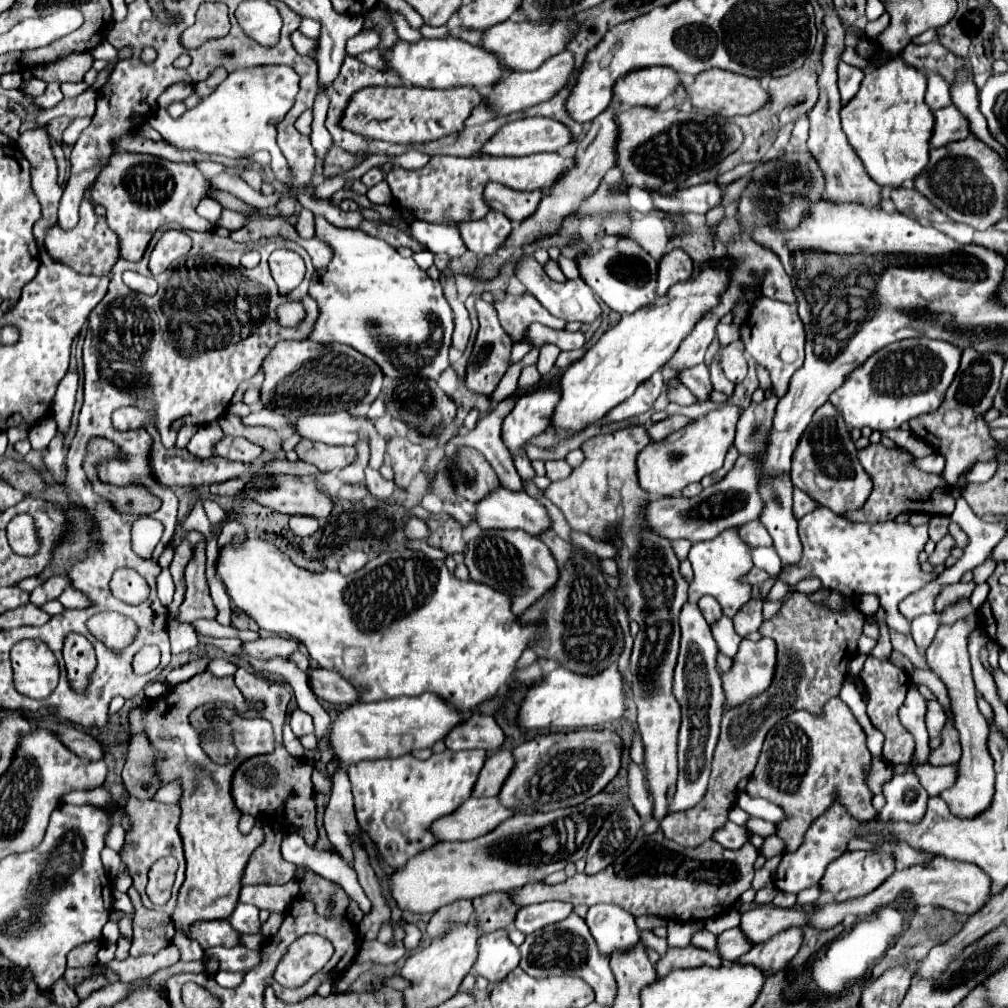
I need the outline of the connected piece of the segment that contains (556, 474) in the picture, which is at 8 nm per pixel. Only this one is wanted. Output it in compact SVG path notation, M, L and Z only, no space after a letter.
M548 460L548 462L544 462L544 468L546 468L546 476L552 482L554 480L562 480L572 472L572 468L564 460Z

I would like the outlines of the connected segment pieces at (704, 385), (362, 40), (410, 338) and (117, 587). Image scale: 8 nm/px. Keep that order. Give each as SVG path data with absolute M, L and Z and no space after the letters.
M704 364L692 366L692 368L684 368L678 372L680 382L692 392L696 394L698 400L708 400L710 392L712 392L712 384L708 382L708 368Z
M360 31L346 43L346 53L349 56L357 56L360 53L370 51L380 42L380 35L376 31Z
M316 216L316 236L324 238L324 242L334 248L334 258L328 264L326 274L310 282L310 296L316 300L320 316L308 338L320 344L348 344L374 360L388 378L420 374L436 380L448 368L448 348L454 332L452 308L444 298L440 282L432 280L412 258L402 258L388 242L358 228L338 228L326 218Z
M118 568L110 581L110 589L115 597L128 604L140 604L148 598L148 584L144 578L130 568Z

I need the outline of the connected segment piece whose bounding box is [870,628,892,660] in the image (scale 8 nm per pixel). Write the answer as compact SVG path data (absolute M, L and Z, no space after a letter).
M880 628L880 640L878 640L878 644L874 646L874 650L870 652L870 656L878 658L878 660L888 660L890 652L892 652L892 644L890 644L888 632L886 632L886 628Z

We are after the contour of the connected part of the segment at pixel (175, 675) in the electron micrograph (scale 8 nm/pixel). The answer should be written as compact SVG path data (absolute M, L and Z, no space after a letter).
M204 656L174 669L168 674L165 683L169 686L174 686L176 683L190 679L196 674L205 671L209 661L209 658Z

